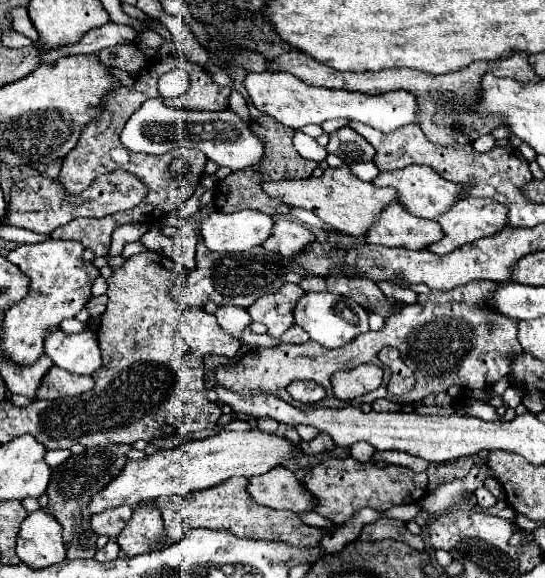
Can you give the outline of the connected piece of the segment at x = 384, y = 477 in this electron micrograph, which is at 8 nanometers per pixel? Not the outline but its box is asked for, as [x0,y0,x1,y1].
[304,458,428,524]

